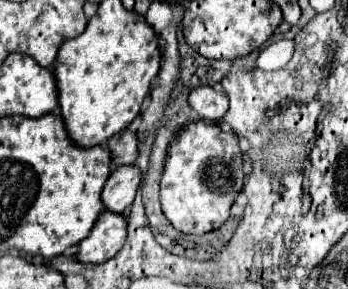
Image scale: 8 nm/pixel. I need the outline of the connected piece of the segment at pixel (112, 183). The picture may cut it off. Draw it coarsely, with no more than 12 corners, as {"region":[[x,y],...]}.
{"region":[[137,165],[115,167],[101,199],[123,213],[133,205],[141,183]]}

